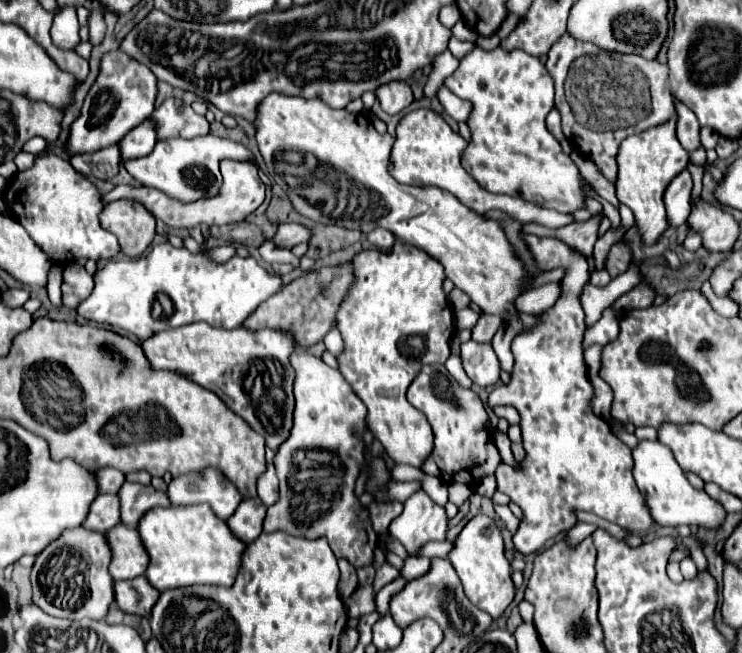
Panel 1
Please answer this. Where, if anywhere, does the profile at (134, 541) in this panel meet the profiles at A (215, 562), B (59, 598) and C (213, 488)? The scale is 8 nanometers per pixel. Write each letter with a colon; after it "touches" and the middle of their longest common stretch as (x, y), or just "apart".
A: touches (145, 549)
B: touches (111, 558)
C: apart

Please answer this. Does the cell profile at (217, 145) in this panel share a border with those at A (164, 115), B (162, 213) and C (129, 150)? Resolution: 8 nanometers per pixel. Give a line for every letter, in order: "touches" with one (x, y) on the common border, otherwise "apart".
A: touches (182, 137)
B: touches (202, 197)
C: touches (142, 156)

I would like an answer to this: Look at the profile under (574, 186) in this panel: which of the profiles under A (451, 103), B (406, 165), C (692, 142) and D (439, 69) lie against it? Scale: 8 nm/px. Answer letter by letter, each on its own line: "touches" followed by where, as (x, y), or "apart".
A: touches (460, 98)
B: touches (505, 194)
C: apart
D: touches (453, 72)

